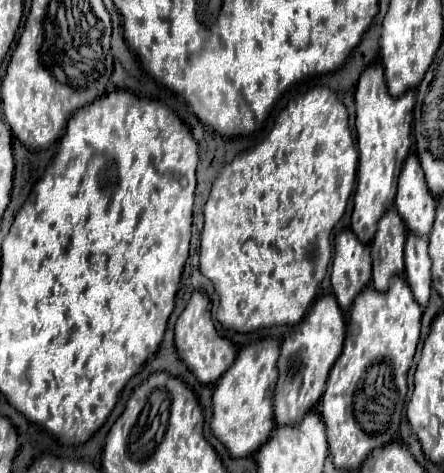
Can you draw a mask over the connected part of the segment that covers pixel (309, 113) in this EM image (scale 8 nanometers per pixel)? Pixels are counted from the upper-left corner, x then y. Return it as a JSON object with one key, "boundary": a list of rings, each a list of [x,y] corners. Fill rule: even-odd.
{"boundary":[[[316,86],[288,102],[288,106],[278,114],[272,132],[252,150],[246,150],[238,154],[230,164],[222,168],[218,174],[208,202],[204,206],[204,230],[202,230],[202,244],[200,244],[200,270],[206,278],[212,280],[216,292],[220,294],[220,306],[218,306],[218,320],[224,328],[232,328],[236,332],[252,332],[258,328],[268,328],[274,324],[296,324],[300,318],[304,318],[308,306],[314,302],[318,294],[318,286],[326,274],[332,246],[330,246],[330,234],[336,222],[342,218],[346,210],[346,202],[352,194],[354,180],[356,180],[356,166],[358,166],[358,152],[352,142],[352,134],[348,130],[348,112],[342,102],[336,100],[336,96],[324,86]]]}

